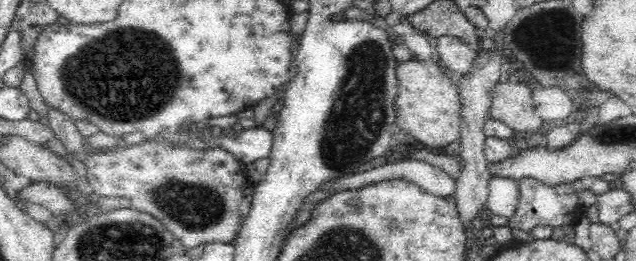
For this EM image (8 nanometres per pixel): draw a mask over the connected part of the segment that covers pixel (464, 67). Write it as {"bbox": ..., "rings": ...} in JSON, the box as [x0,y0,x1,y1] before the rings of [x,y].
{"bbox":[435,35,478,76],"rings":[[[449,35],[437,37],[435,49],[440,56],[439,60],[457,76],[467,74],[478,54],[477,50],[471,50],[460,38]]]}

